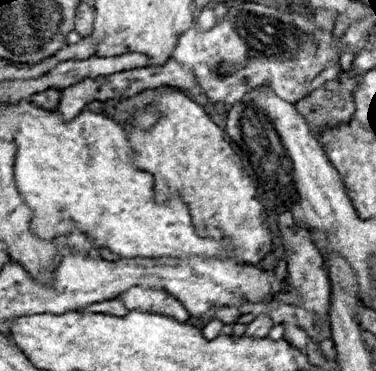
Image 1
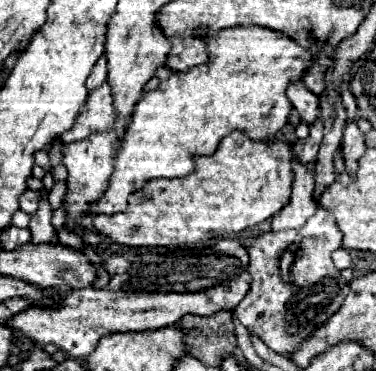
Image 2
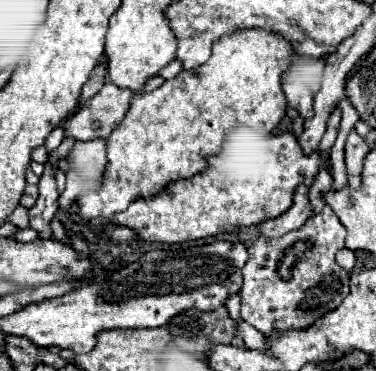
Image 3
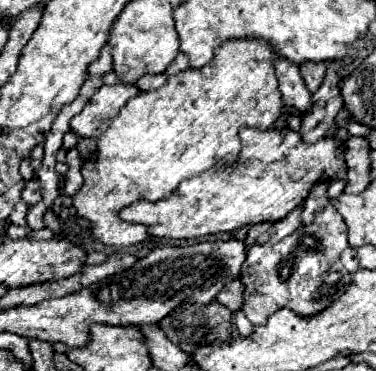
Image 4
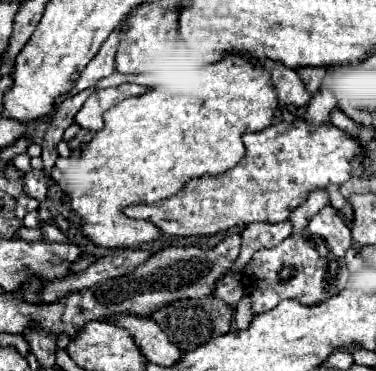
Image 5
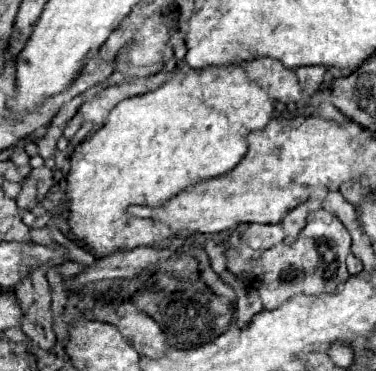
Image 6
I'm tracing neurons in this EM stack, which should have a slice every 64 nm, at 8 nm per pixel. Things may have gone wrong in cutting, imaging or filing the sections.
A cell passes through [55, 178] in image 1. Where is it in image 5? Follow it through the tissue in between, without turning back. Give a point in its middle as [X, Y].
[194, 125]

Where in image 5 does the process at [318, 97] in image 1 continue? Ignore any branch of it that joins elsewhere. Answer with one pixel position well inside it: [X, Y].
[189, 323]

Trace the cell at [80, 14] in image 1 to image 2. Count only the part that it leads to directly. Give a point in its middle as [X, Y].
[374, 140]

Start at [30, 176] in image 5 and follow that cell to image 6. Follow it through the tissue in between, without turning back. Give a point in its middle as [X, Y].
[43, 176]

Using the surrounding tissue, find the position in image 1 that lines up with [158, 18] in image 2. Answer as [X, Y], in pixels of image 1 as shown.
[39, 268]

